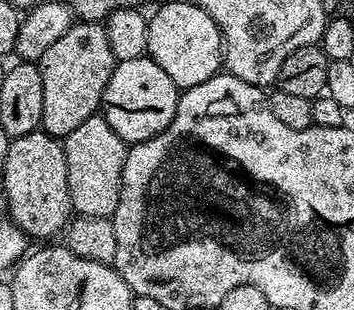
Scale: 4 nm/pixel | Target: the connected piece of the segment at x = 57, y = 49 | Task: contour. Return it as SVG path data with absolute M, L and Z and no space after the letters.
M78 21L68 31L64 31L64 35L60 35L60 39L56 39L56 43L44 51L38 65L44 85L41 128L52 137L64 139L76 131L84 119L95 116L102 104L104 87L108 87L108 79L112 79L115 64L114 52L101 24Z

